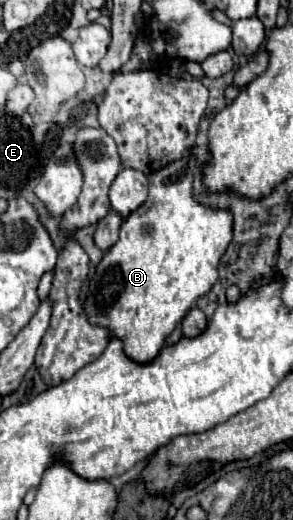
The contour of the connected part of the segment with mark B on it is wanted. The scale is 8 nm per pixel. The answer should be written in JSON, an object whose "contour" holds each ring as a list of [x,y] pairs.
{"contour":[[[188,148],[180,160],[174,160],[174,162],[166,164],[164,168],[160,168],[158,172],[154,172],[154,174],[148,176],[148,198],[146,198],[146,202],[144,202],[138,210],[134,210],[134,212],[122,222],[120,240],[104,254],[102,262],[100,262],[98,268],[96,268],[94,278],[92,278],[92,282],[90,282],[90,294],[88,294],[86,300],[84,300],[84,310],[86,310],[88,318],[90,318],[90,322],[100,324],[100,326],[106,326],[106,328],[112,330],[112,336],[114,336],[114,338],[122,338],[122,342],[126,342],[126,354],[130,354],[130,358],[138,358],[138,362],[150,362],[150,358],[156,358],[158,352],[160,352],[162,346],[164,346],[166,336],[174,330],[174,326],[186,316],[186,312],[196,304],[196,300],[214,286],[214,282],[218,280],[218,262],[220,262],[220,258],[224,256],[224,252],[226,252],[226,248],[228,248],[228,242],[232,240],[232,224],[234,224],[232,212],[230,212],[230,210],[222,210],[222,208],[202,206],[202,204],[198,204],[198,202],[194,200],[194,196],[192,196],[192,182],[194,182],[194,174],[192,174],[192,172],[194,172],[194,166],[196,166],[196,156],[192,154],[192,148]]]}

